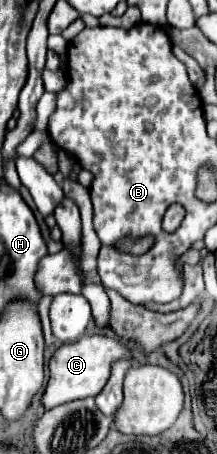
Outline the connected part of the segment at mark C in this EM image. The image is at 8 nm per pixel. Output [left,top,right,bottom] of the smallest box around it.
[40,335,130,409]

